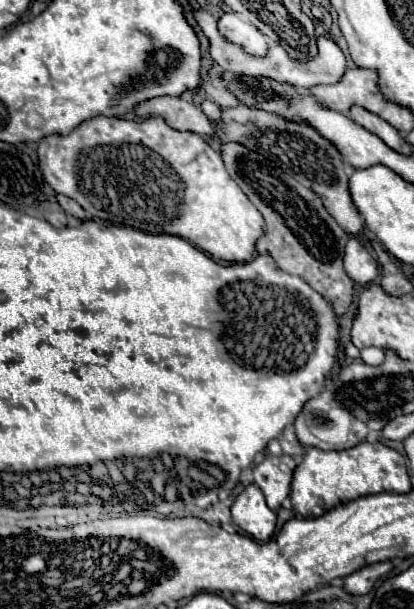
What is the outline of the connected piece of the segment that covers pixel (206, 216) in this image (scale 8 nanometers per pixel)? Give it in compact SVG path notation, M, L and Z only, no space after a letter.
M94 116L84 120L66 136L44 136L38 142L38 168L58 194L66 194L76 200L92 218L132 226L150 234L182 236L192 244L202 244L200 250L218 262L252 260L254 244L264 230L262 214L258 214L256 206L246 198L240 186L228 178L220 154L210 148L200 134L174 130L160 116L150 116L144 120Z

